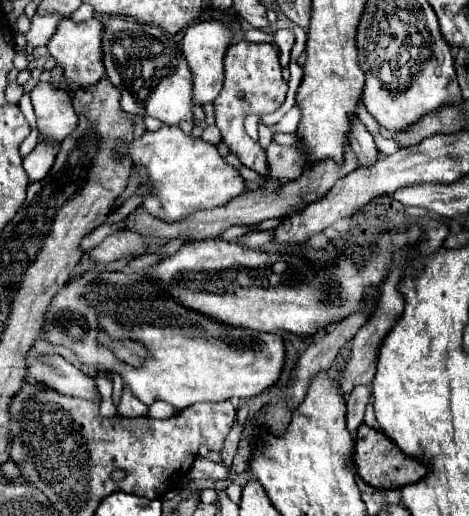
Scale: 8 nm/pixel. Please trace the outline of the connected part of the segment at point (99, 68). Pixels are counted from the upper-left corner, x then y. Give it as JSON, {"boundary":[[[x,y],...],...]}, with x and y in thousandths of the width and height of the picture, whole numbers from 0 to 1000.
{"boundary":[[[139,35],[126,47],[126,54],[100,93],[104,93],[109,109],[117,112],[117,120],[134,128],[134,143],[147,155],[147,174],[164,178],[168,171],[207,163],[215,155],[215,147],[224,143],[215,78],[220,78],[220,43],[211,43],[207,35],[194,35],[181,43],[156,43],[151,35]]]}

